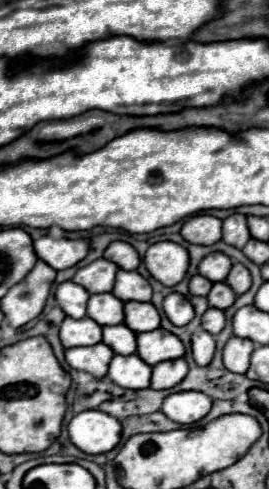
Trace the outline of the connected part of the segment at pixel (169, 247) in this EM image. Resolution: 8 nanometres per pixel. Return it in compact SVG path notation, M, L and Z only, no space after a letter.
M171 241L153 243L147 249L143 261L151 277L157 279L165 287L177 285L185 277L185 271L189 267L187 249Z

